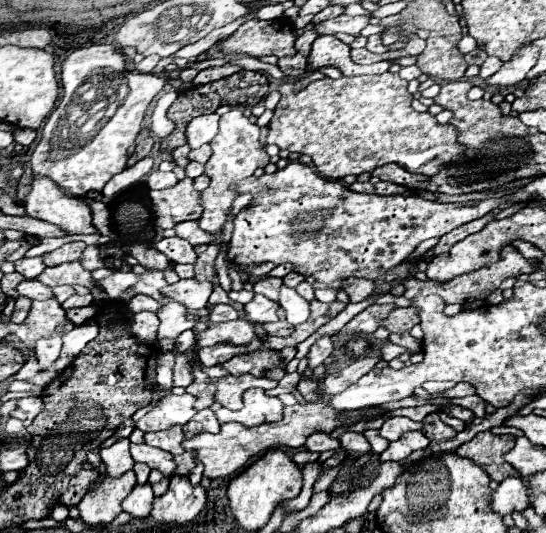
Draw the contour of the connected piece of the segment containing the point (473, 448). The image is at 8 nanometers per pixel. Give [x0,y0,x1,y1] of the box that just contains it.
[456,432,518,482]

